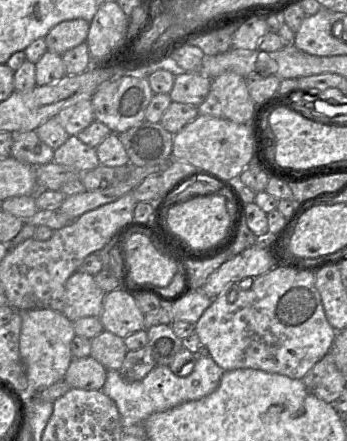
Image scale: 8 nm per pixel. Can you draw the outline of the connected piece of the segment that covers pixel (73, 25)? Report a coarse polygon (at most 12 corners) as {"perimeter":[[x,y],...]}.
{"perimeter":[[66,20],[44,39],[62,56],[86,42],[90,23]]}

